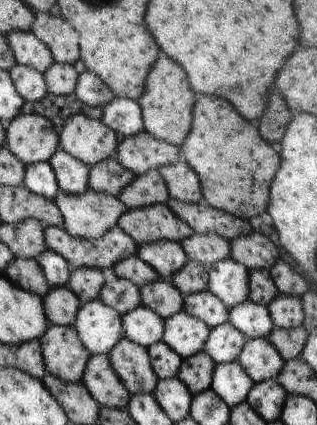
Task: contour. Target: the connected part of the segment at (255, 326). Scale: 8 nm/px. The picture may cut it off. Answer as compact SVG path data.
M247 299L239 305L235 305L229 311L229 323L233 325L246 339L257 337L268 338L275 325L271 320L268 307L253 303Z

